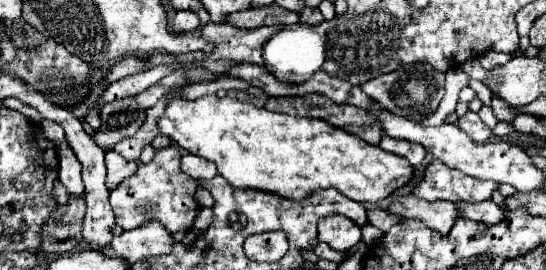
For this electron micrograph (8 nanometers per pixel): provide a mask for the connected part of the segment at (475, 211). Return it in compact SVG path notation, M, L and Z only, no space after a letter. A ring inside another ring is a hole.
M458 201L454 203L458 213L466 219L472 221L482 221L482 223L498 223L498 219L502 219L504 211L494 203L494 201L482 201L482 203L466 203L466 201Z

